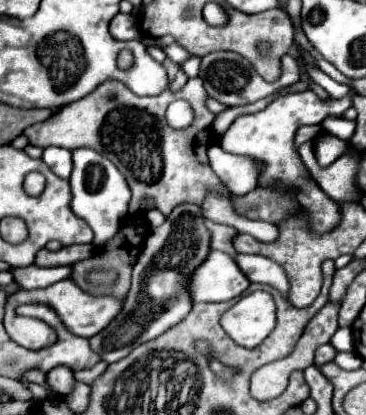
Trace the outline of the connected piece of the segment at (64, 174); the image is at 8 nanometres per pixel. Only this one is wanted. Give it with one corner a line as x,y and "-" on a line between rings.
49,146
43,150
43,160
59,178
69,178
71,174
71,152
69,150
59,148
59,146

